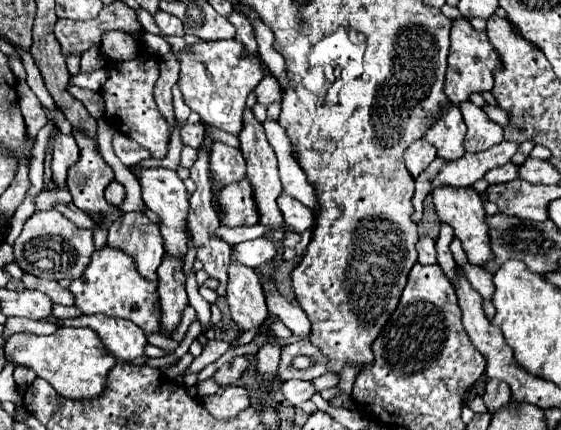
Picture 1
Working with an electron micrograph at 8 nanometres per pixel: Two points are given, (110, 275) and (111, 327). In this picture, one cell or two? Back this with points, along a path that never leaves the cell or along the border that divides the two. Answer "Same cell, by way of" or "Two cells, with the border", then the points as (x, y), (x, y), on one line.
Two cells, with the border (82, 314), (104, 313), (108, 316), (131, 320), (143, 330), (147, 338)

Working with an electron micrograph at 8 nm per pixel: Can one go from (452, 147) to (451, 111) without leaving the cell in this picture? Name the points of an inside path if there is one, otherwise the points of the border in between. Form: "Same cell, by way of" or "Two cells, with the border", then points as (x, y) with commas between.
Same cell, by way of (452, 139)

